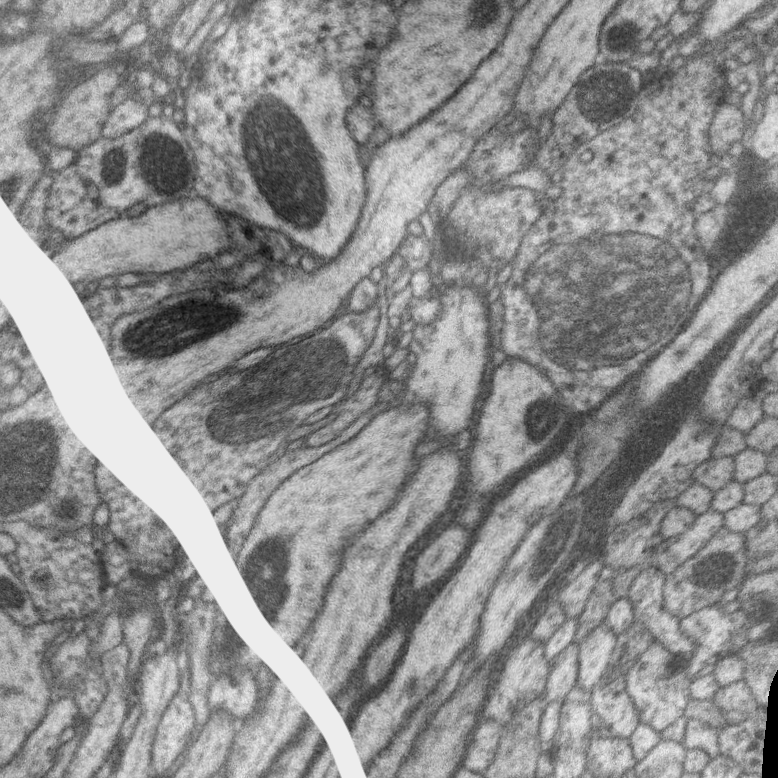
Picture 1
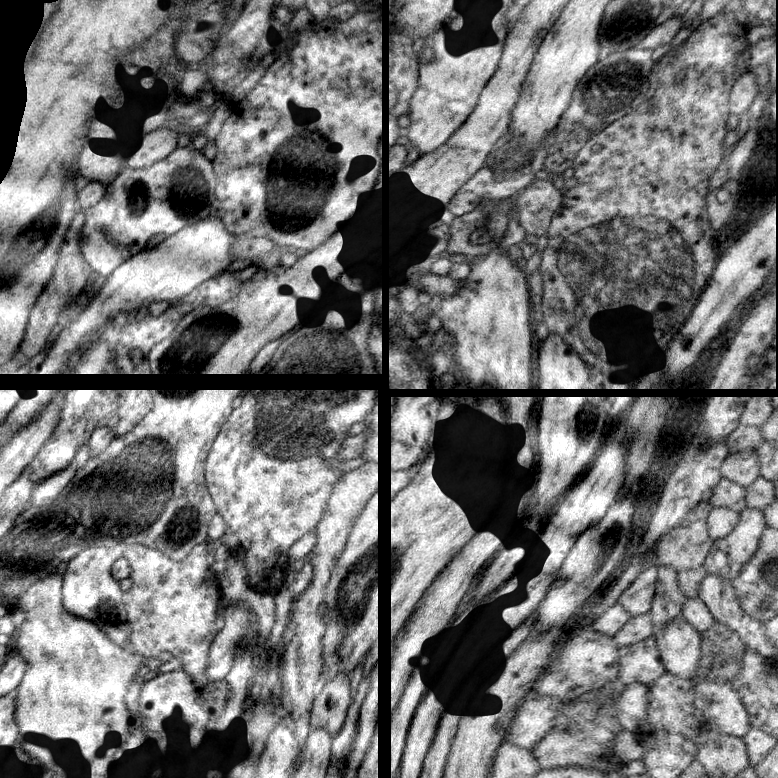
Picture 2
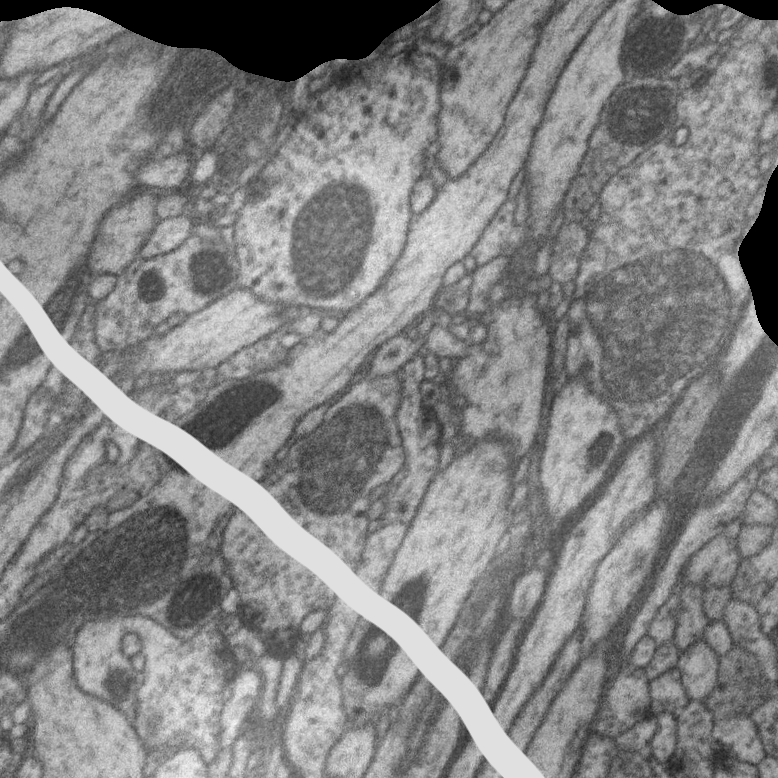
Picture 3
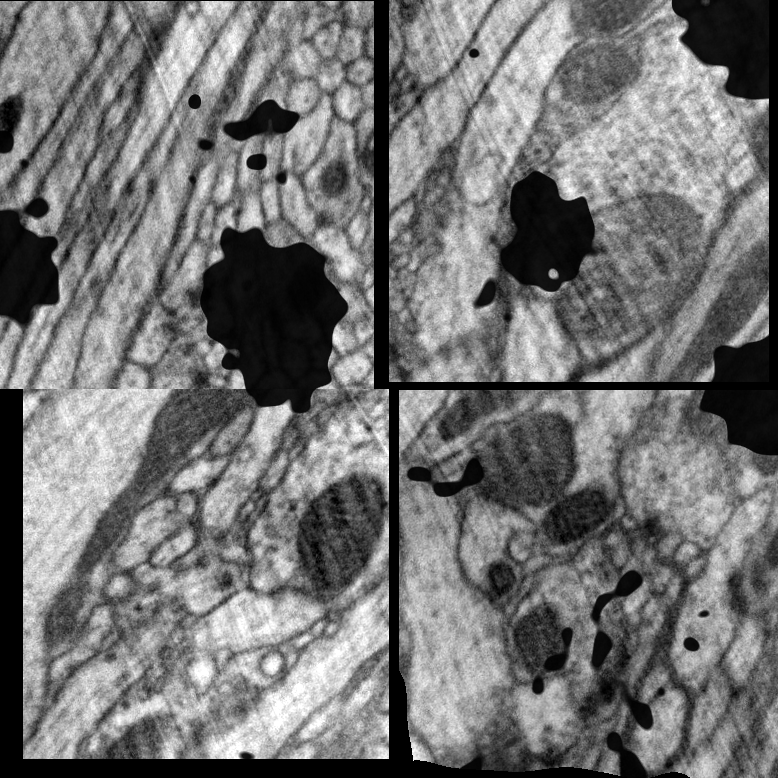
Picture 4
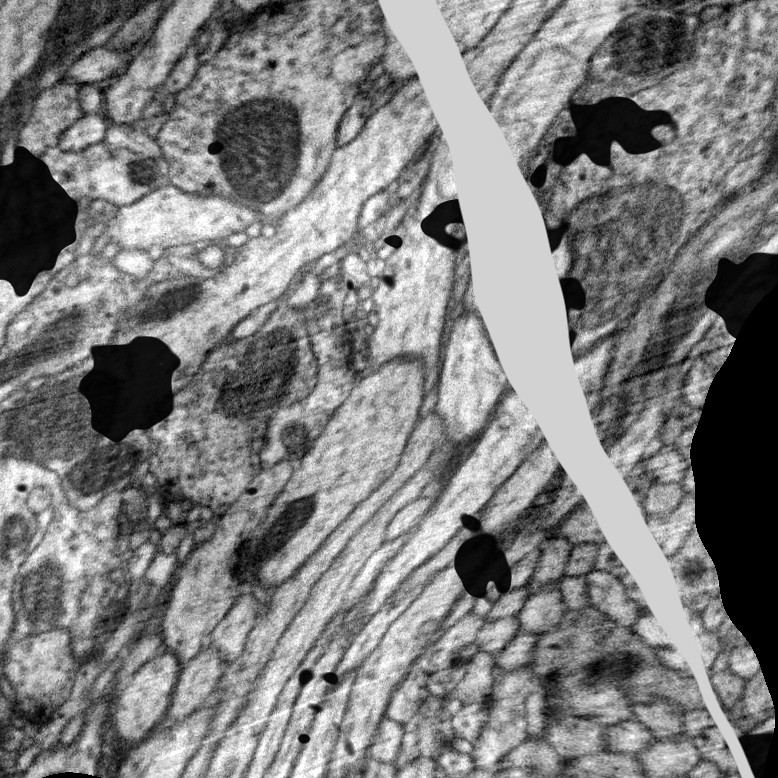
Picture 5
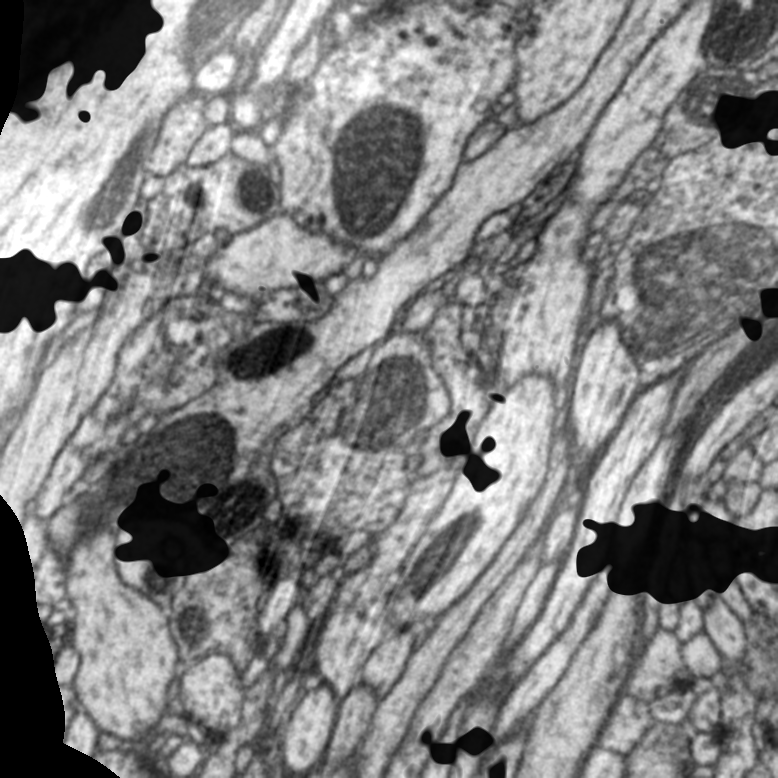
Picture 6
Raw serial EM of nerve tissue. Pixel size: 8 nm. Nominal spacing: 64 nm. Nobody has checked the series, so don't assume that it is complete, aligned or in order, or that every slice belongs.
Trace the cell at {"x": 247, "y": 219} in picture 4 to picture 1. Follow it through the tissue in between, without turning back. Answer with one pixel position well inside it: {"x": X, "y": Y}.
{"x": 596, "y": 650}

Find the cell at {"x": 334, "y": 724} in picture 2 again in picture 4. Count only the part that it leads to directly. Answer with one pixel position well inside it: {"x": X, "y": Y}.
{"x": 743, "y": 658}

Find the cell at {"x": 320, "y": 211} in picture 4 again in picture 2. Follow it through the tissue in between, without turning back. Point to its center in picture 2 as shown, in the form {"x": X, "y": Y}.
{"x": 770, "y": 584}

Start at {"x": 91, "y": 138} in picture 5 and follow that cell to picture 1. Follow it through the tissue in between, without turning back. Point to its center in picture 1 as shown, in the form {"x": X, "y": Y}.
{"x": 124, "y": 119}

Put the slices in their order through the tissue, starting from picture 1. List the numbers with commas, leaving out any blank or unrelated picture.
1, 2, 3, 6, 5, 4

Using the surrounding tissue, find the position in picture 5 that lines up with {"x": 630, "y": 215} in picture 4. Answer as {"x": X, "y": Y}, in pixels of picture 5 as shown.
{"x": 631, "y": 203}

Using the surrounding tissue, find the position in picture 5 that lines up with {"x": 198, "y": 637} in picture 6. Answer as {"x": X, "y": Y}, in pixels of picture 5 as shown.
{"x": 43, "y": 604}

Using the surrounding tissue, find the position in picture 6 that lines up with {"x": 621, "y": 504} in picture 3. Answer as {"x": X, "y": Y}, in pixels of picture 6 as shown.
{"x": 630, "y": 457}

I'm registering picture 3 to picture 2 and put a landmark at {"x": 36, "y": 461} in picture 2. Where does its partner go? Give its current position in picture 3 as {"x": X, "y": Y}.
{"x": 32, "y": 532}

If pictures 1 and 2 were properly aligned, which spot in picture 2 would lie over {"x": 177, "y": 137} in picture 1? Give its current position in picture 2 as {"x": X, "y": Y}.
{"x": 204, "y": 167}

